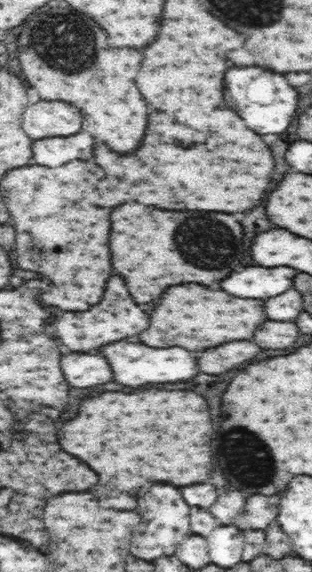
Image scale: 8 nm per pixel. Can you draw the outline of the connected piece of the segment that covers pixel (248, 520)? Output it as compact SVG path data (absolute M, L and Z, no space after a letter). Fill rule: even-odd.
M251 496L247 500L247 506L245 506L245 514L237 516L235 518L235 524L241 528L241 530L247 530L247 528L253 528L253 530L263 530L267 528L267 524L271 524L277 516L277 500L275 496Z

